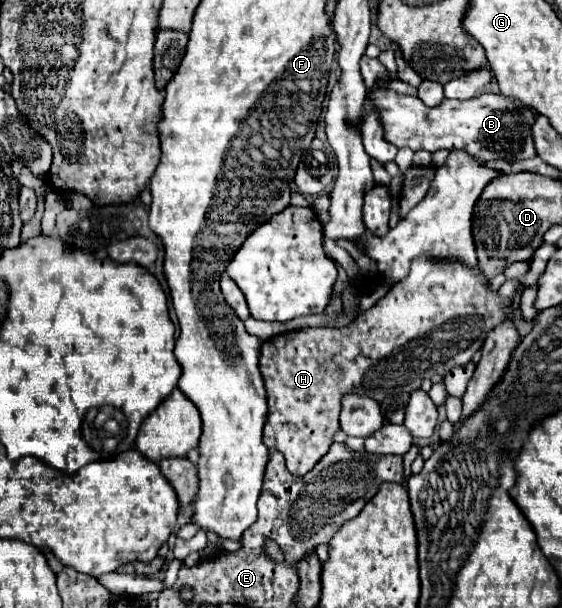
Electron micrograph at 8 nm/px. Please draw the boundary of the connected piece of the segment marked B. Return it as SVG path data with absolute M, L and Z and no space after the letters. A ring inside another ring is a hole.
M370 89L364 101L364 115L374 109L384 127L386 141L400 147L410 147L412 151L438 151L438 149L462 149L470 155L492 161L492 159L530 159L536 157L536 149L530 137L536 113L522 109L518 103L506 99L504 95L480 95L474 99L458 101L444 99L436 107L426 107L418 97L402 95L392 89Z

